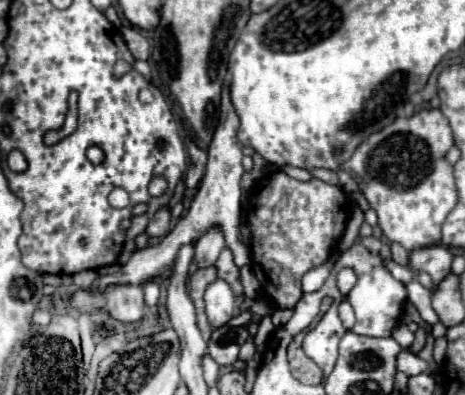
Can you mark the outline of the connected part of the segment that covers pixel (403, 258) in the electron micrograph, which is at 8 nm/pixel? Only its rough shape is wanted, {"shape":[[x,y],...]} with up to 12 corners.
{"shape":[[392,244],[392,260],[410,268],[410,252]]}

